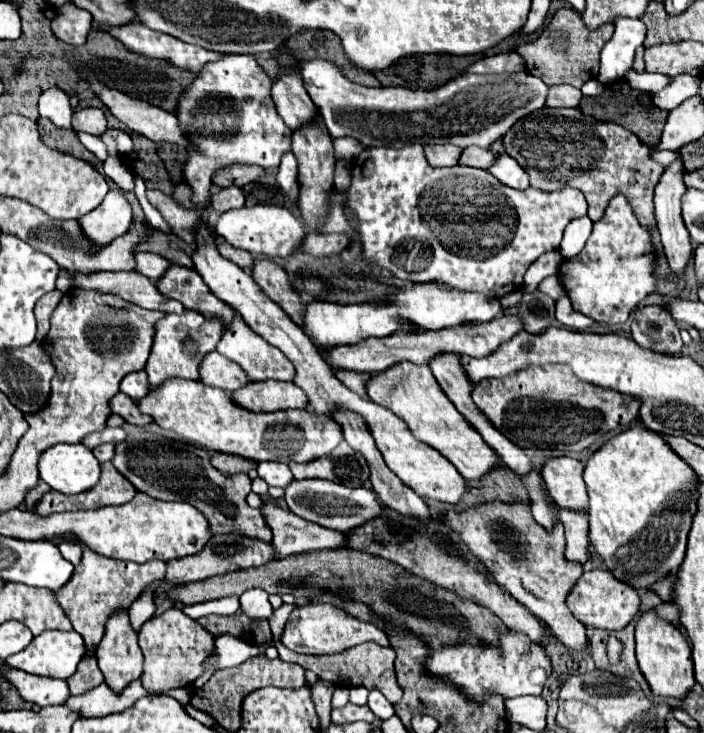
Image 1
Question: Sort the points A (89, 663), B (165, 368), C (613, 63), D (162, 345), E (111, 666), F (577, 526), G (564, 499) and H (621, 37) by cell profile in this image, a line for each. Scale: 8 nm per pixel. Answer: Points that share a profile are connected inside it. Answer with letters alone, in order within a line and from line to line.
A
B D
C H
E
F
G

